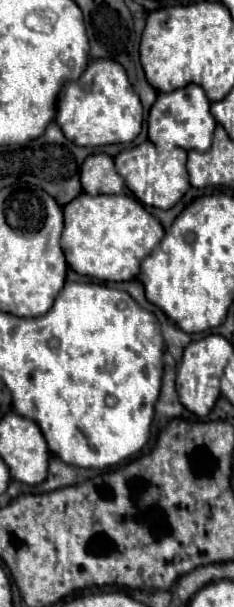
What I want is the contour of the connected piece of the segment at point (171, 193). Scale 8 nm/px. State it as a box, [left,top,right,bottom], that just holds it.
[114,141,190,209]

